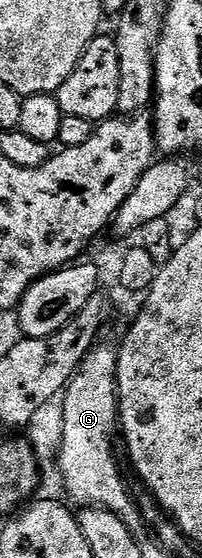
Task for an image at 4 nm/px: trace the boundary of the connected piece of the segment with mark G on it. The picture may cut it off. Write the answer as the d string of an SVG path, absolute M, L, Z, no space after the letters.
M105 342L99 343L95 346L91 352L82 360L82 365L74 372L74 376L70 379L69 384L66 386L64 395L61 397L63 410L64 410L64 434L62 448L58 452L57 465L58 470L63 474L63 482L66 487L65 495L71 496L72 499L78 503L78 506L89 506L91 508L103 508L108 510L112 514L116 514L116 518L120 518L120 522L124 522L124 526L128 526L128 530L133 536L139 538L145 537L146 528L142 525L142 512L134 505L134 500L130 497L130 492L126 489L126 482L122 478L122 472L118 469L118 462L114 458L114 436L116 440L116 429L119 427L120 421L118 419L118 349L112 343L105 344Z

